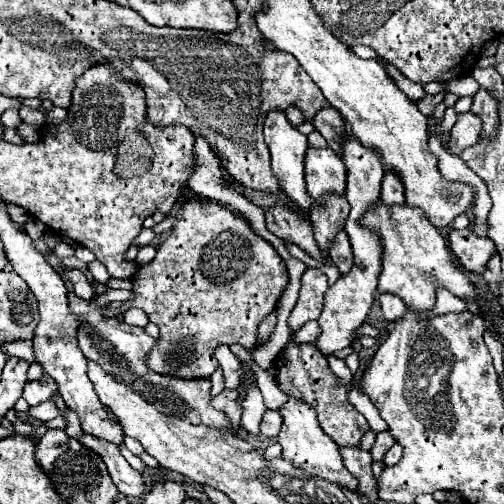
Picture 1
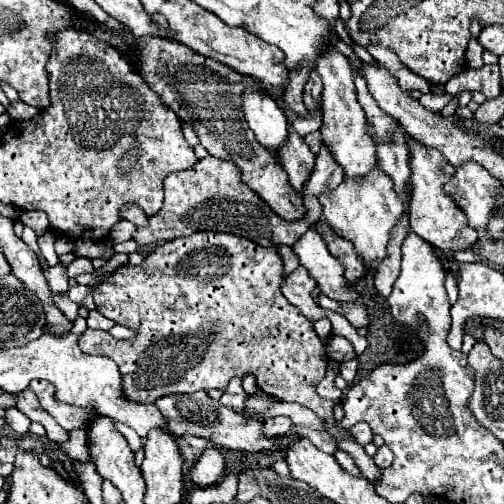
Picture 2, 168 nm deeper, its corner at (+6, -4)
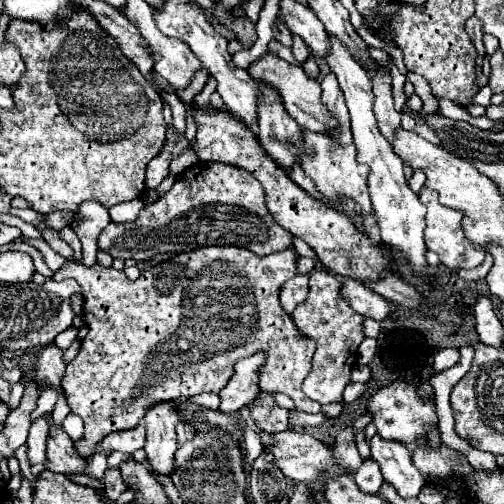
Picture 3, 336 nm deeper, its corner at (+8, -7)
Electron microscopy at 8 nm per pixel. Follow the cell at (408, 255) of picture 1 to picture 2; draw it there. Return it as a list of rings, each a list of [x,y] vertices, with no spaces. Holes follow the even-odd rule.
[[[374,168],[362,178],[344,178],[338,188],[320,194],[320,204],[324,206],[324,218],[334,234],[350,240],[354,248],[358,248],[362,260],[366,260],[366,268],[370,268],[370,272],[376,270],[386,256],[390,230],[404,212],[402,198],[394,190],[390,178],[380,168]]]

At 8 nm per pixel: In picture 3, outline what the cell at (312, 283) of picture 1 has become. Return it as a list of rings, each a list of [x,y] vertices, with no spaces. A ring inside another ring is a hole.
[[[294,275],[280,289],[280,303],[286,313],[292,313],[308,295],[308,275]]]

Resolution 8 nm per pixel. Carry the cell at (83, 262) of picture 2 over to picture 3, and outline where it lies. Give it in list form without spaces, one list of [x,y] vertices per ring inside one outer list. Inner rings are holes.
[[[84,201],[74,217],[72,227],[82,241],[82,263],[86,267],[96,263],[96,239],[108,221],[110,215],[98,201]]]

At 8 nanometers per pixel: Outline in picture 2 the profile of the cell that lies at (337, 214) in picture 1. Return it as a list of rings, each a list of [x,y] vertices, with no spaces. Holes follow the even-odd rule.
[[[322,142],[322,148],[316,156],[316,166],[310,176],[310,182],[306,184],[306,194],[320,196],[324,190],[330,190],[338,186],[344,180],[344,170],[338,168],[338,162],[334,160],[330,148]]]

